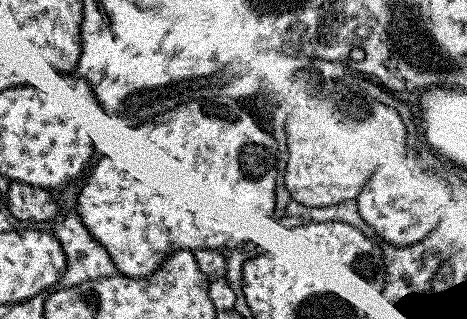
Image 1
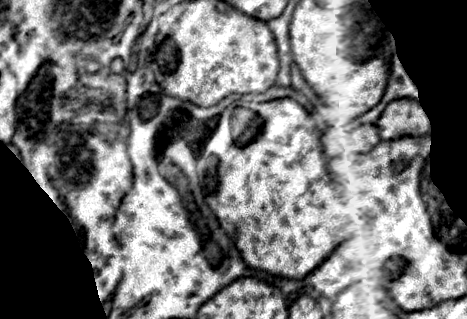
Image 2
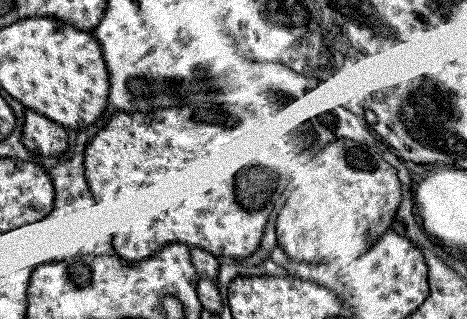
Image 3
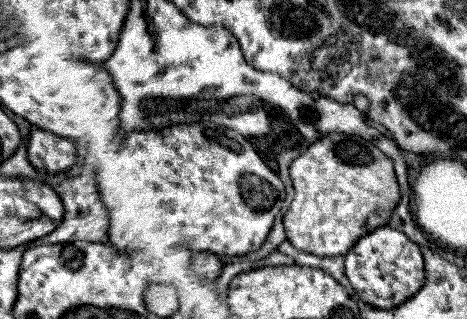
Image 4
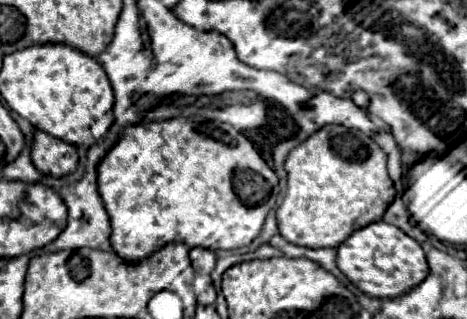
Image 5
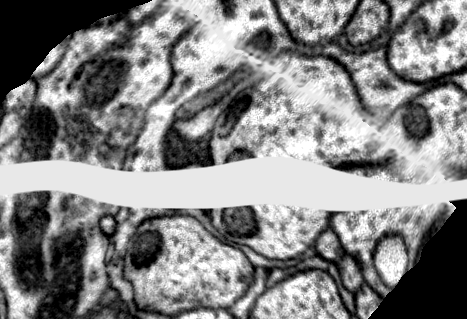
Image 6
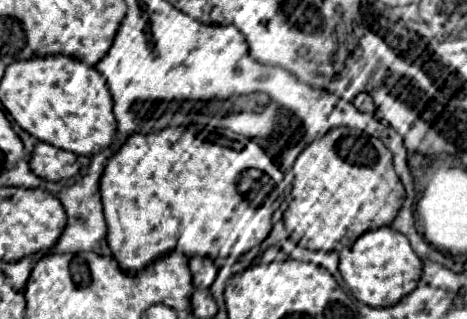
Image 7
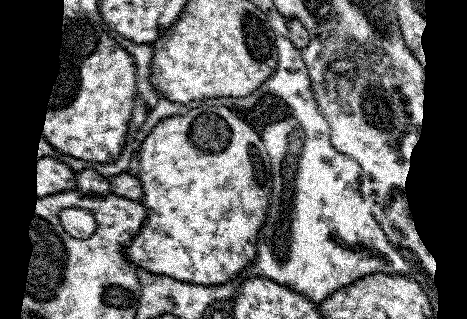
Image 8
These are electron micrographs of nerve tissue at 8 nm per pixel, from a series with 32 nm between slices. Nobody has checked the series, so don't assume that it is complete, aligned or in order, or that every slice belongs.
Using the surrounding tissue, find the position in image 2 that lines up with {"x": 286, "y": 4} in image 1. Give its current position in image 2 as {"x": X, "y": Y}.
{"x": 80, "y": 145}

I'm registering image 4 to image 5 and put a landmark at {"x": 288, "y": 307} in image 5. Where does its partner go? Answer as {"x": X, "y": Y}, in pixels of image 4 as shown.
{"x": 300, "y": 318}

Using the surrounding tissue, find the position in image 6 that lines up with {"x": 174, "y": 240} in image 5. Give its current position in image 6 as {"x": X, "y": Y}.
{"x": 338, "y": 164}

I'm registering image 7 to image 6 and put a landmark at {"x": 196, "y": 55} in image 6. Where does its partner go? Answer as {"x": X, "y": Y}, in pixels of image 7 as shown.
{"x": 219, "y": 51}

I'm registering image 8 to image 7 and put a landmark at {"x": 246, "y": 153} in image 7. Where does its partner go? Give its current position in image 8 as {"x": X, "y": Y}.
{"x": 246, "y": 143}

